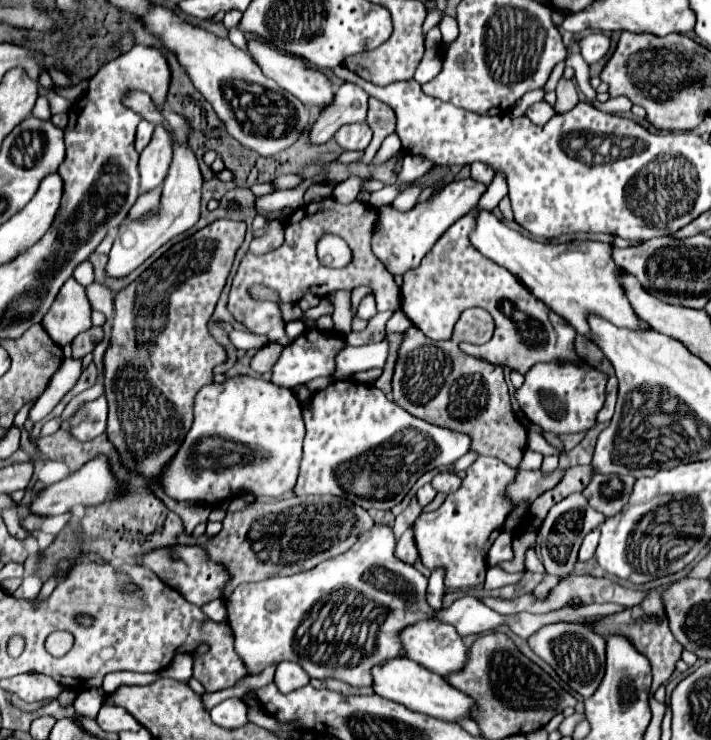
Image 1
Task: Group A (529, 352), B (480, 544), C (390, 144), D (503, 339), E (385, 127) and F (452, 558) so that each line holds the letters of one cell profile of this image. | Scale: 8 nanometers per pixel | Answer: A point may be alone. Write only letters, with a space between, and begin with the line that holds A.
A D
B F
C
E

